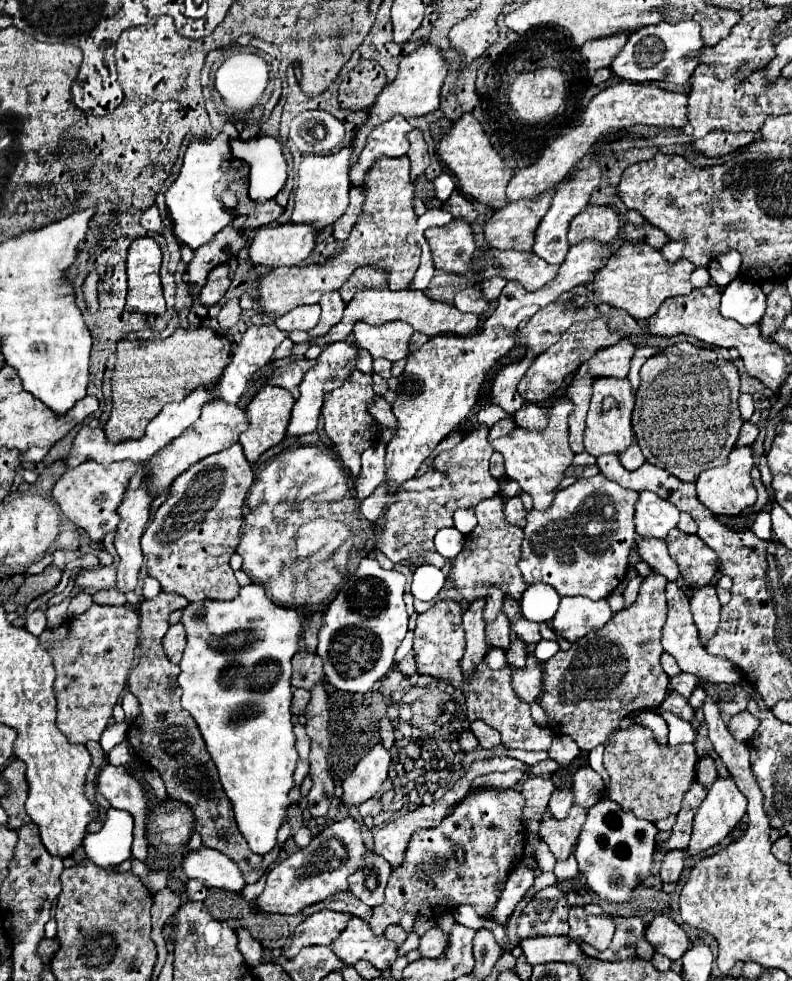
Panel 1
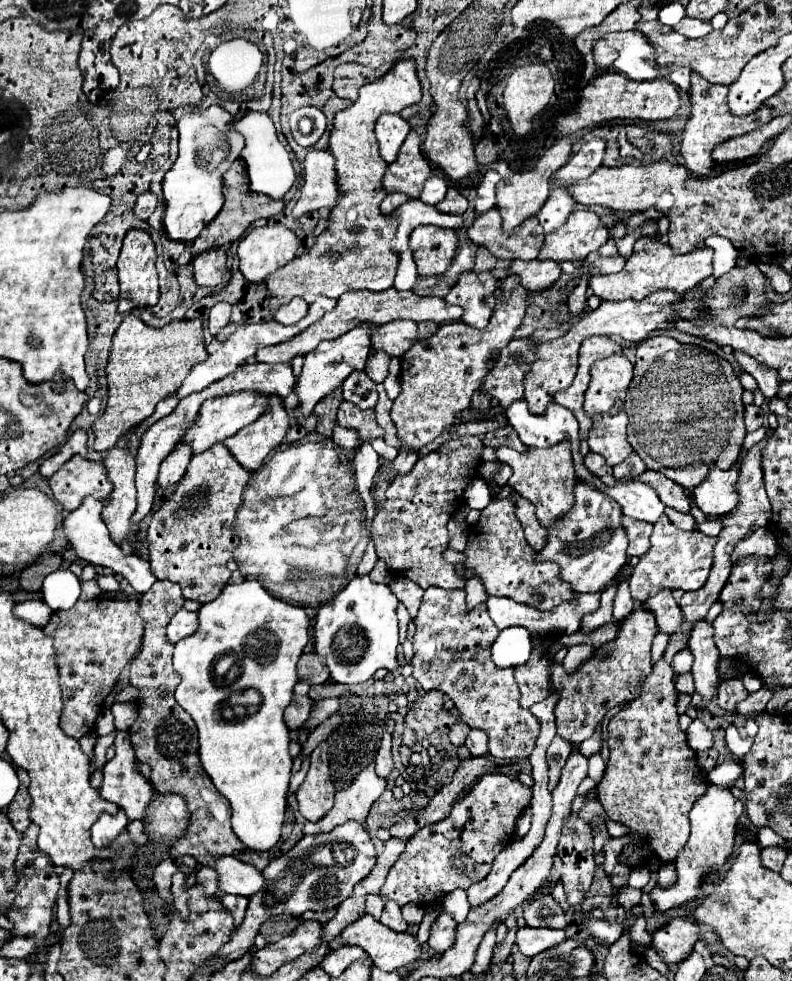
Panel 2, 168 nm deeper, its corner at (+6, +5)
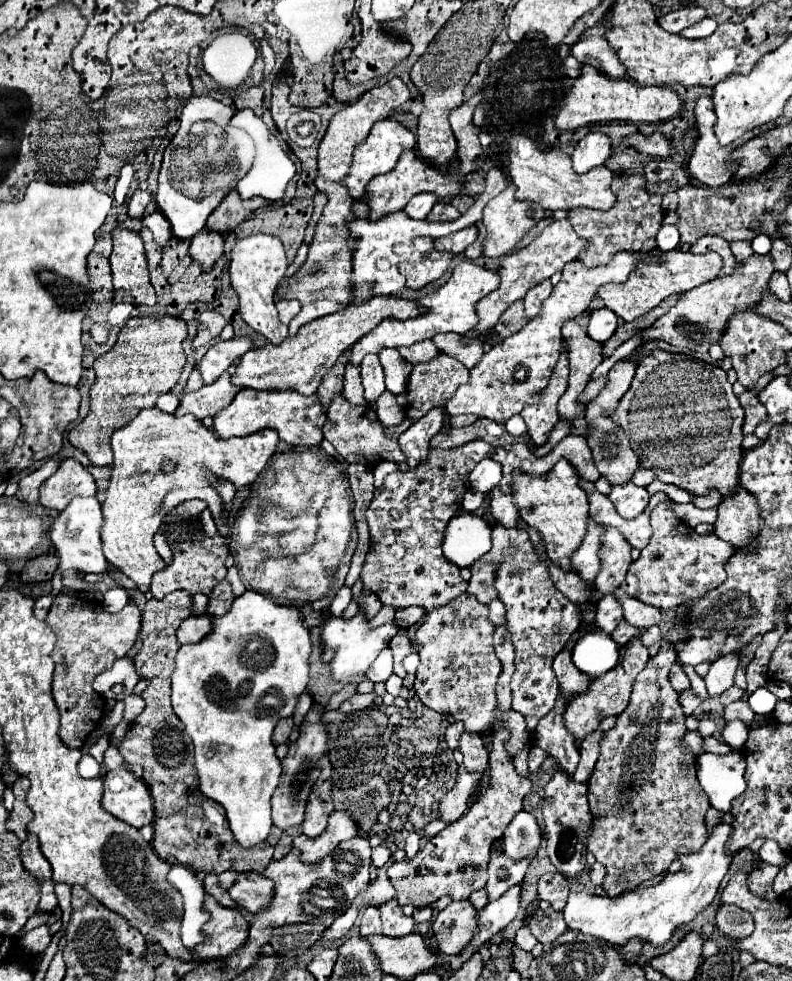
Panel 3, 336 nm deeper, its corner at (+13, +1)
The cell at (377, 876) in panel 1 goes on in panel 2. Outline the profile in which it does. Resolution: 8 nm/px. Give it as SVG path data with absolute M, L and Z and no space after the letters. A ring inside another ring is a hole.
M368 895L366 897L366 909L368 909L368 915L372 915L374 919L380 919L384 903L382 903L382 899L378 895Z

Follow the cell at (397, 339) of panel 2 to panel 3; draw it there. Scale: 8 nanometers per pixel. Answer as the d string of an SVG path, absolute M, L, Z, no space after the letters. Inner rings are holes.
M427 339L427 341L417 341L415 345L409 347L399 347L399 353L405 361L417 363L417 361L431 361L439 353L439 349L435 349L435 343Z

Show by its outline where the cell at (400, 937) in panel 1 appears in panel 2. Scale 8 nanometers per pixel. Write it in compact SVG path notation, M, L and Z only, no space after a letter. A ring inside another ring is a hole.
M388 901L388 903L386 903L380 921L382 921L386 927L390 927L392 931L406 931L406 929L408 929L408 923L404 921L404 917L402 917L402 913L400 913L400 907L398 907L394 901Z

